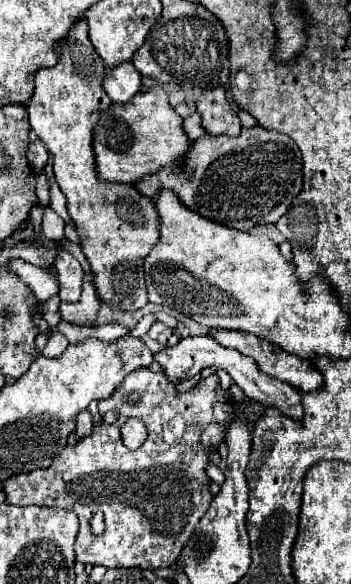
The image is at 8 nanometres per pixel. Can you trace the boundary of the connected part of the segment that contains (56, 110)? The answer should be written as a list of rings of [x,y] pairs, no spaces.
[[[83,17],[69,29],[69,33],[63,41],[67,41],[67,43],[61,47],[57,63],[51,69],[39,69],[35,73],[35,91],[33,91],[33,97],[27,101],[27,111],[29,111],[27,119],[29,119],[31,129],[39,135],[39,139],[45,143],[47,151],[53,155],[55,179],[67,197],[67,211],[79,233],[81,251],[87,257],[91,271],[95,275],[93,281],[95,281],[97,297],[103,303],[107,303],[109,307],[133,313],[147,305],[143,261],[145,261],[147,253],[151,251],[151,247],[159,241],[159,229],[161,229],[159,213],[157,213],[155,203],[149,201],[147,197],[141,197],[141,193],[137,193],[137,189],[133,189],[133,185],[105,183],[97,177],[95,157],[93,157],[93,147],[91,147],[91,137],[93,137],[91,131],[93,131],[93,125],[97,123],[99,113],[111,105],[107,93],[101,87],[103,75],[105,75],[105,65],[89,41],[87,21]]]

